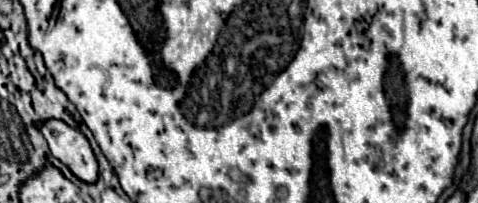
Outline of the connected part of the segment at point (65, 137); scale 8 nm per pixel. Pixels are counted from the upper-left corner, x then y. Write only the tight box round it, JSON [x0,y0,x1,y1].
[41,120,97,182]

